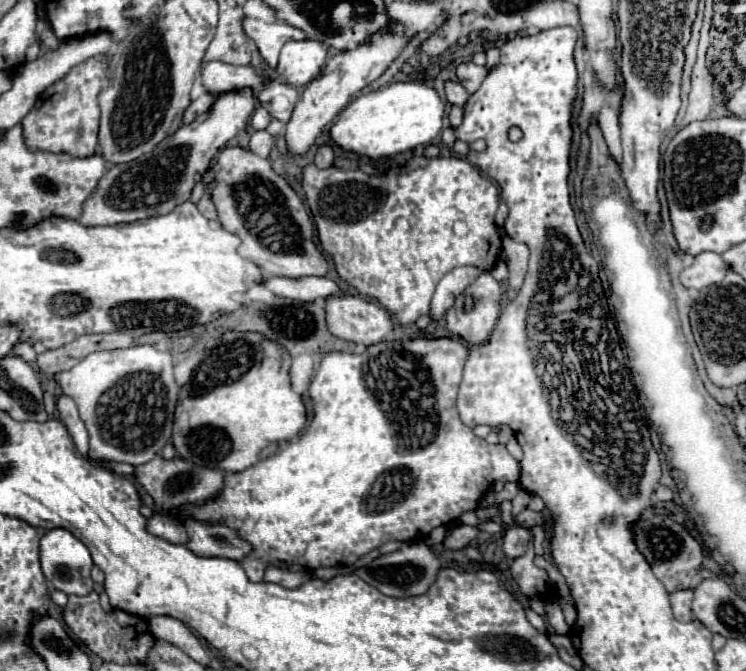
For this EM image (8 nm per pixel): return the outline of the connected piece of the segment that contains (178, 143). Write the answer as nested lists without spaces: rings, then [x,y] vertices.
[[[234,90],[220,94],[208,114],[198,116],[194,122],[180,126],[172,136],[162,140],[154,152],[132,160],[130,164],[114,164],[98,182],[96,190],[86,198],[80,224],[106,226],[120,222],[136,222],[172,212],[178,204],[190,200],[194,184],[210,166],[212,156],[226,146],[238,132],[244,130],[252,110],[254,94],[250,90]]]

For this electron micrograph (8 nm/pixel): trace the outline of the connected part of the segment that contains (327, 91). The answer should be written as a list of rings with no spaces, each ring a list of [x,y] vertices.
[[[394,24],[394,32],[382,32],[382,36],[374,36],[370,44],[360,44],[356,50],[346,50],[346,52],[332,56],[326,68],[322,70],[322,74],[306,86],[302,98],[294,106],[292,118],[286,122],[286,132],[284,132],[286,152],[292,156],[306,154],[308,148],[322,134],[322,130],[348,104],[348,100],[356,96],[364,86],[374,82],[380,74],[384,74],[384,70],[392,64],[392,60],[400,54],[404,46],[406,46],[404,28],[400,24]]]

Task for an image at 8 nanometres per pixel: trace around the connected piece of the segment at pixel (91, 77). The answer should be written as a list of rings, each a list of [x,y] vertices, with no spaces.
[[[90,58],[86,64],[74,68],[64,80],[46,88],[40,98],[38,112],[24,116],[24,138],[30,148],[50,150],[50,152],[68,152],[72,156],[92,156],[98,142],[98,94],[108,86],[104,64]]]

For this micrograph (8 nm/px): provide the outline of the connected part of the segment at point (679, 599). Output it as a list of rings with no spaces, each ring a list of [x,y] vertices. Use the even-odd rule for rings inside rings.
[[[676,590],[676,592],[670,594],[670,602],[672,602],[672,610],[674,610],[676,620],[682,620],[682,622],[694,620],[694,614],[692,614],[692,608],[690,608],[692,598],[694,598],[692,590]]]

